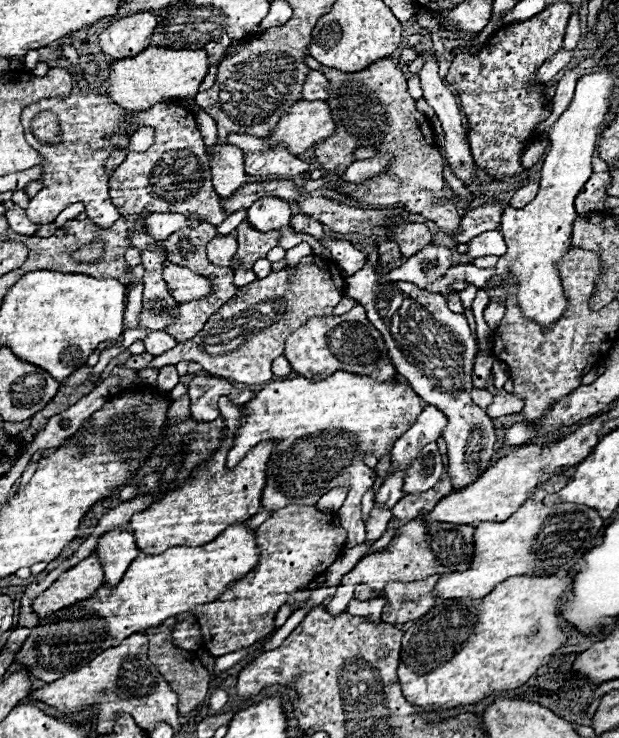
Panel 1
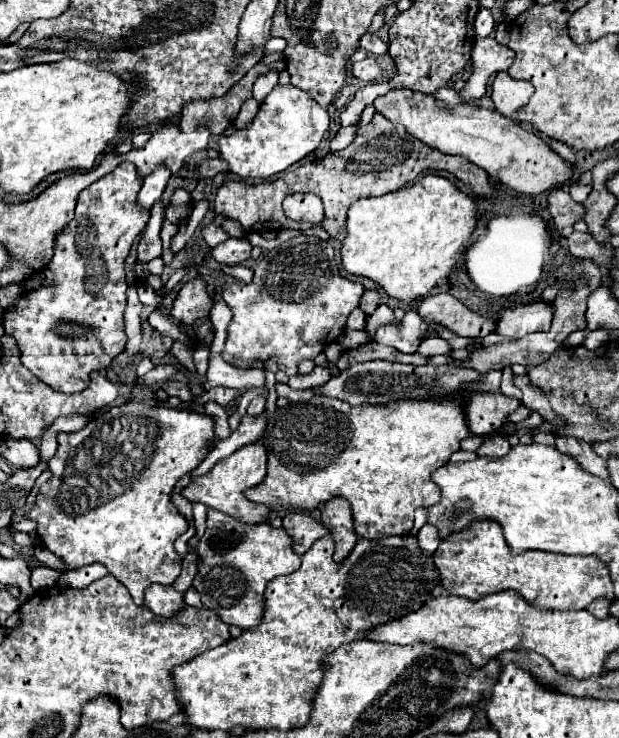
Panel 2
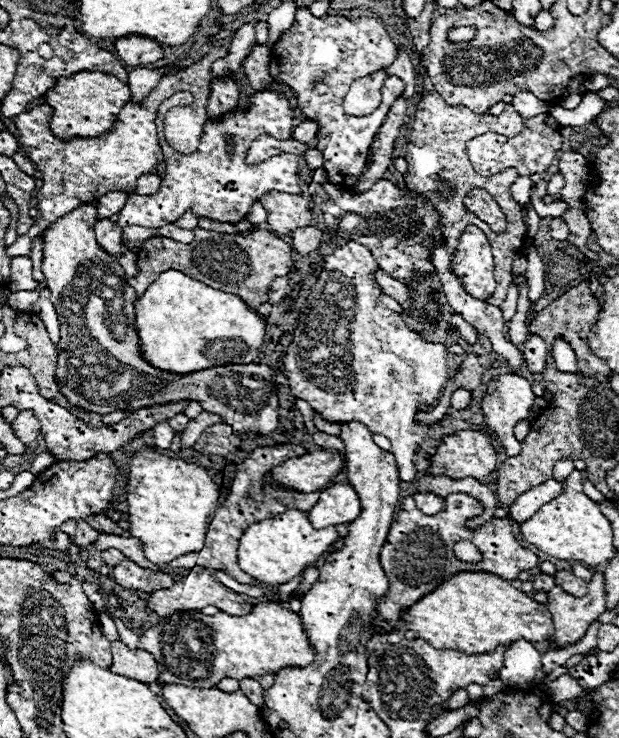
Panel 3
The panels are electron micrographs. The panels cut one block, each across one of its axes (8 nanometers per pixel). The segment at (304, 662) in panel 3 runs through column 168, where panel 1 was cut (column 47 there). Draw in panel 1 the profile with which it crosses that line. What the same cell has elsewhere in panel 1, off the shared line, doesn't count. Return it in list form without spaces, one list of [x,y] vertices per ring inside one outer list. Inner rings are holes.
[[[234,524],[204,546],[172,546],[158,556],[140,552],[118,586],[110,588],[104,584],[94,596],[40,618],[14,662],[46,684],[68,672],[76,672],[130,634],[144,632],[176,614],[190,612],[198,602],[214,600],[230,582],[244,578],[260,558],[254,538],[256,534],[246,530],[246,524]]]

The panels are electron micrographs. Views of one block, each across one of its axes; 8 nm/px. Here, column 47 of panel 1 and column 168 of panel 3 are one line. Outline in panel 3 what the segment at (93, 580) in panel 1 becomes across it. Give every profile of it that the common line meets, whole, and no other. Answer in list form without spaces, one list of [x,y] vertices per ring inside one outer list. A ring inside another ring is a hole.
[[[190,572],[188,576],[184,576],[182,580],[174,582],[174,586],[170,590],[158,590],[158,592],[152,592],[148,596],[148,606],[158,614],[158,616],[168,616],[168,614],[174,614],[174,612],[180,612],[180,610],[202,610],[204,606],[216,606],[218,610],[226,612],[226,614],[232,614],[232,616],[244,616],[252,610],[254,602],[248,602],[246,598],[242,598],[240,594],[228,590],[226,586],[222,586],[212,574],[196,574],[196,572]]]

